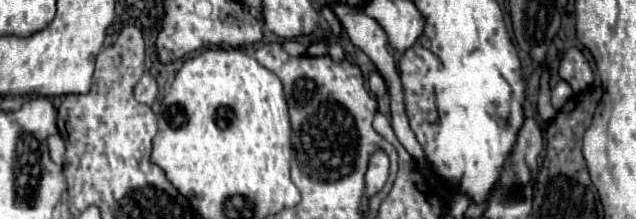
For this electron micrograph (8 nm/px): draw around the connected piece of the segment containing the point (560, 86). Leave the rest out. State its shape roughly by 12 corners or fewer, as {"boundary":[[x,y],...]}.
{"boundary":[[559,81],[551,91],[555,109],[567,103],[574,92],[567,81]]}

